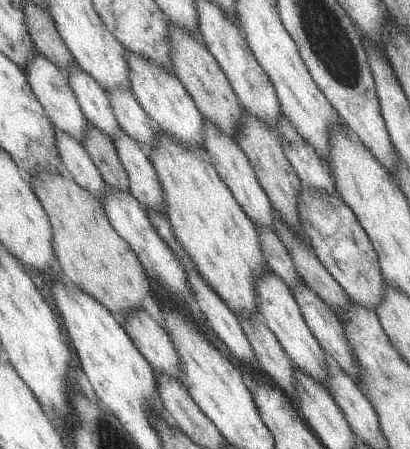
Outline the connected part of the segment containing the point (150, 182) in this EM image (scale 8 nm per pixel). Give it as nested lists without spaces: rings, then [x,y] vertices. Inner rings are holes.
[[[123,131],[114,136],[114,146],[118,152],[118,158],[126,170],[131,196],[134,196],[144,210],[154,210],[166,214],[166,202],[162,194],[160,180],[156,176],[156,170],[150,162],[148,154]]]

